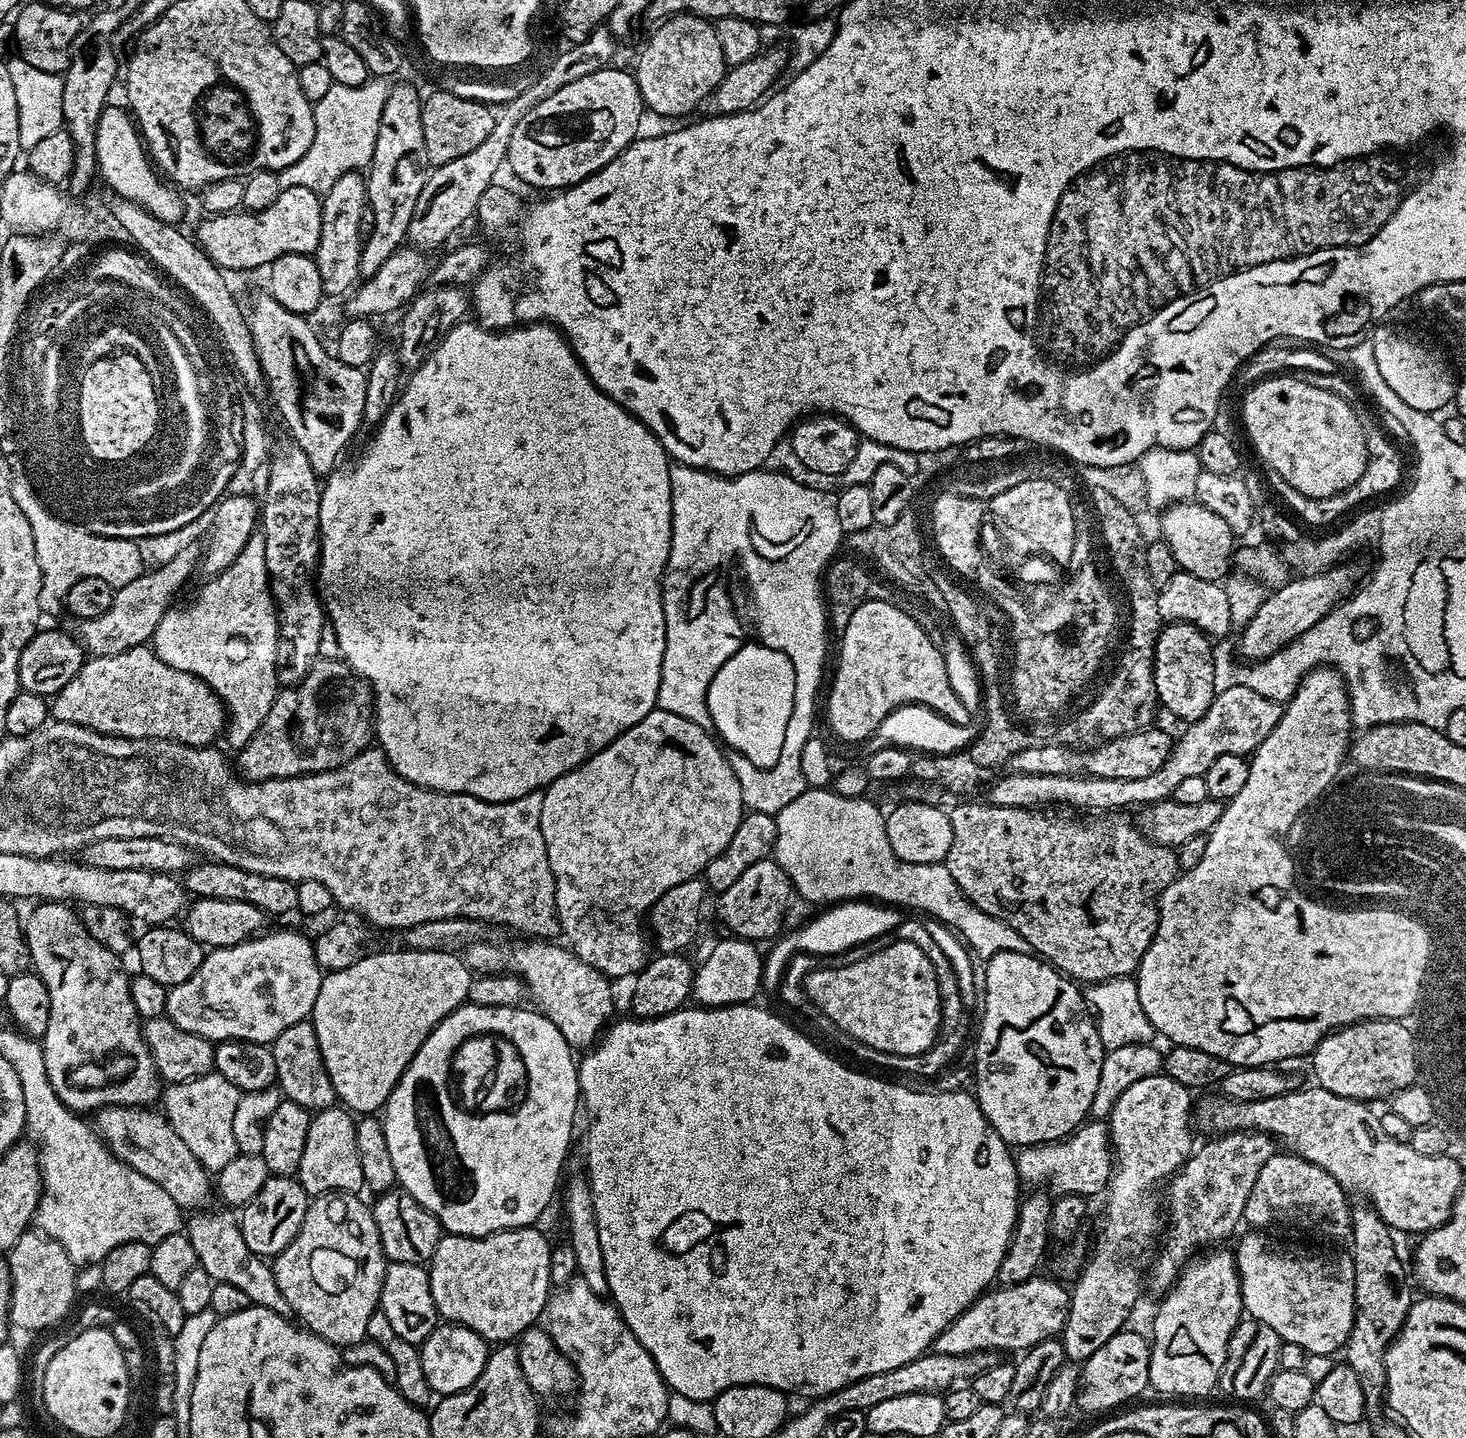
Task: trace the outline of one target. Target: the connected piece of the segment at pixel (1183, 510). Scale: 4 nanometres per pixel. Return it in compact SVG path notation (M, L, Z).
M1195 502L1170 504L1163 509L1160 532L1165 544L1176 559L1177 569L1194 574L1194 578L1223 581L1233 567L1234 537L1230 526L1214 510Z

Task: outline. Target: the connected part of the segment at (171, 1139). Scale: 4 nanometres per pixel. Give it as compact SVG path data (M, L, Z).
M148 1106L134 1108L102 1108L94 1116L94 1127L101 1140L124 1163L138 1174L150 1178L182 1210L204 1210L209 1207L208 1199L214 1196L214 1184L210 1173L190 1154L190 1146L178 1138L174 1126L168 1123L167 1116Z

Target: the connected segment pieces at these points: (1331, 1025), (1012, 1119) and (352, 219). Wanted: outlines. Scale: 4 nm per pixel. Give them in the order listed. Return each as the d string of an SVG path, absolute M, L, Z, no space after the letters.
M1327 666L1308 673L1298 690L1283 705L1278 726L1274 726L1274 730L1270 730L1270 734L1266 734L1264 741L1251 753L1246 786L1242 786L1242 791L1227 801L1222 818L1218 818L1218 822L1208 833L1206 854L1202 854L1202 862L1198 862L1194 870L1180 872L1160 896L1160 917L1156 933L1140 967L1134 973L1134 979L1138 986L1138 1002L1142 1002L1146 1018L1150 1018L1153 1029L1159 1035L1161 1032L1166 1039L1172 1040L1168 1042L1173 1045L1181 1044L1194 1046L1194 1050L1206 1050L1206 1054L1214 1054L1215 1058L1224 1059L1237 1068L1280 1066L1285 1063L1283 1060L1296 1060L1299 1056L1307 1057L1315 1052L1322 1038L1329 1032L1335 1032L1337 1028L1357 1024L1360 1020L1402 1020L1401 1013L1407 1012L1412 1006L1412 1000L1416 1000L1416 984L1420 984L1420 972L1423 971L1425 957L1428 957L1428 936L1424 936L1424 928L1420 928L1420 924L1412 924L1412 920L1392 922L1384 920L1386 916L1378 920L1376 912L1331 912L1301 899L1295 889L1291 889L1292 867L1288 863L1288 857L1284 855L1284 849L1278 843L1289 821L1296 815L1297 808L1302 805L1302 800L1312 799L1325 785L1333 785L1344 760L1346 764L1353 732L1348 686L1344 683L1344 675Z
M1031 951L1026 952L999 952L993 956L987 957L986 963L988 964L984 968L984 1013L980 1016L980 1029L975 1029L974 1040L976 1036L976 1070L974 1069L974 1095L978 1103L980 1103L980 1109L982 1114L986 1119L988 1119L988 1124L994 1126L994 1130L1008 1143L1010 1146L1035 1146L1037 1144L1051 1144L1057 1140L1065 1139L1072 1135L1081 1124L1085 1123L1089 1119L1089 1112L1091 1110L1091 1103L1094 1099L1094 1090L1097 1089L1098 1076L1101 1073L1102 1062L1106 1049L1102 1038L1100 1037L1100 1029L1098 1027L1097 1021L1094 1019L1093 1013L1090 1011L1088 1004L1084 1001L1083 991L1069 977L1065 976L1063 972L1059 972L1058 969L1053 968L1051 964L1046 960L1041 960L1039 956L1033 954Z
M353 170L342 174L330 190L322 196L322 238L318 242L314 259L318 274L322 278L324 296L343 297L355 289L360 275L360 249L362 235L360 227L366 224L366 205L368 190L366 180L359 171Z

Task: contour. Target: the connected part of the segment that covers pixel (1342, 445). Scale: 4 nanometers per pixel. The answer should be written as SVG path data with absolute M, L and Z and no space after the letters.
M1296 374L1261 379L1244 396L1244 428L1258 455L1289 488L1310 498L1330 498L1362 478L1368 461L1366 438L1352 405L1330 390L1310 386Z

